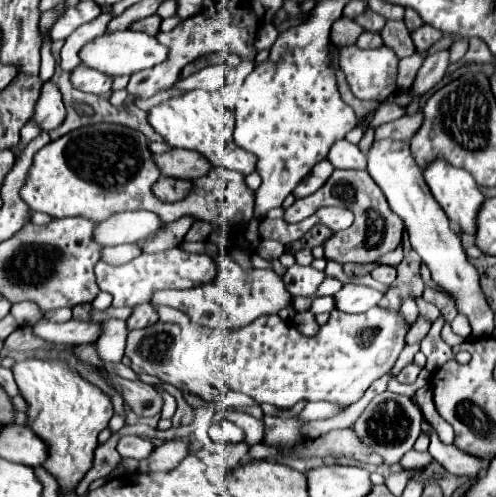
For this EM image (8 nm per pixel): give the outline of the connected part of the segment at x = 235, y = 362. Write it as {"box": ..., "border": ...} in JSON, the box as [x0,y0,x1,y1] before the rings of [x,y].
{"box":[199,306,407,408],"border":[[[377,306],[365,314],[343,314],[333,310],[329,322],[321,326],[319,334],[313,338],[299,334],[291,322],[283,322],[279,316],[261,316],[253,320],[253,324],[241,328],[239,332],[221,334],[209,328],[199,328],[199,334],[211,336],[209,340],[219,344],[215,348],[217,356],[213,368],[215,368],[215,376],[221,382],[225,382],[229,390],[243,392],[257,402],[275,404],[279,408],[291,408],[299,400],[307,400],[307,402],[325,400],[341,408],[347,408],[349,404],[357,402],[377,378],[385,376],[393,368],[393,364],[397,362],[405,346],[407,326],[403,324],[399,312],[389,312]]]}

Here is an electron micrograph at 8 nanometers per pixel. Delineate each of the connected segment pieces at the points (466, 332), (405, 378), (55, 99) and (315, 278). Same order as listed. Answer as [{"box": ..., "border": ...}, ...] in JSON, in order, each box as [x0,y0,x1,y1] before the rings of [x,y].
[{"box":[451,314,471,338],"border":[[[457,314],[455,320],[451,322],[451,328],[457,336],[461,338],[469,338],[471,336],[471,326],[469,326],[469,320],[463,316],[463,314]]]},{"box":[397,362,421,382],"border":[[[409,362],[401,372],[399,372],[399,376],[397,376],[397,380],[399,382],[415,382],[417,380],[417,376],[419,376],[419,372],[421,372],[421,368],[415,364],[415,362]]]},{"box":[33,82,65,132],"border":[[[45,82],[43,90],[41,90],[41,98],[35,104],[35,112],[33,112],[33,122],[43,130],[49,132],[57,126],[61,126],[61,122],[65,120],[65,104],[61,98],[59,88],[53,82]]]},{"box":[283,266,325,296],"border":[[[291,266],[287,270],[287,274],[283,276],[283,282],[287,286],[287,290],[293,294],[293,296],[309,296],[313,294],[319,284],[325,280],[325,274],[311,268],[311,266]]]}]

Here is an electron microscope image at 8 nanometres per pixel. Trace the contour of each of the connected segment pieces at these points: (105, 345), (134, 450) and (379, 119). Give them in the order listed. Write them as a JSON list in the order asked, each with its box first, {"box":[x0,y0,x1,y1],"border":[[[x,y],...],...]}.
[{"box":[95,320,129,362],"border":[[[107,320],[103,322],[103,326],[105,326],[105,334],[95,344],[97,352],[105,362],[121,362],[125,354],[125,340],[129,330],[125,328],[123,320]]]},{"box":[117,436,155,460],"border":[[[121,436],[119,444],[117,444],[117,452],[125,458],[135,458],[135,460],[143,460],[149,458],[149,454],[155,450],[155,444],[151,444],[151,440],[141,438],[141,436]]]},{"box":[371,104,405,126],"border":[[[383,104],[383,106],[377,108],[371,126],[381,126],[381,124],[385,124],[385,122],[391,122],[391,120],[395,120],[395,118],[401,118],[403,114],[405,114],[405,108],[401,108],[401,106]]]}]

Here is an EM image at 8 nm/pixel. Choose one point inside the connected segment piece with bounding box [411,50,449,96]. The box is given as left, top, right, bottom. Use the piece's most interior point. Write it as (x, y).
(432, 71)

